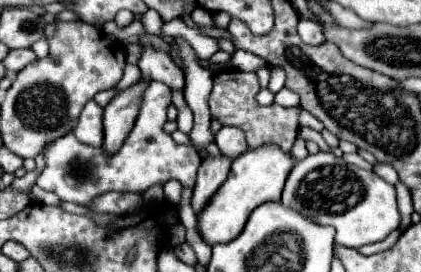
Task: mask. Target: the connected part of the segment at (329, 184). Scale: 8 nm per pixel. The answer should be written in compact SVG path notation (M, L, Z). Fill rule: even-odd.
M324 151L296 161L294 169L286 179L282 205L298 211L302 217L318 225L334 227L334 243L352 249L382 241L400 225L394 185L388 185L376 173L356 169L354 165L348 165L344 159Z

